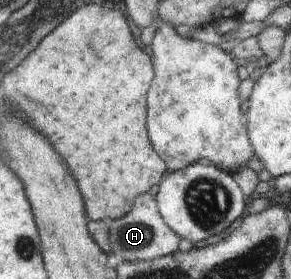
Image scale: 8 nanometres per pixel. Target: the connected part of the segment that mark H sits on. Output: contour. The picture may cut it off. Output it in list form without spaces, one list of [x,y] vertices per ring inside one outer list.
[[[149,193],[140,196],[134,204],[133,211],[123,218],[106,219],[104,222],[109,227],[111,254],[120,256],[126,263],[154,261],[174,255],[183,238],[165,222],[159,210],[157,196]]]

